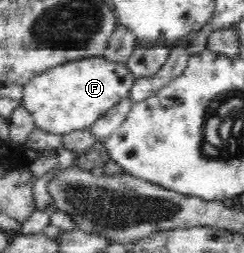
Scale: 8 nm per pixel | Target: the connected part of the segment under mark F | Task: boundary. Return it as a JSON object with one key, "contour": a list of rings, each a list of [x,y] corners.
{"contour":[[[103,57],[84,59],[52,68],[32,78],[23,87],[21,105],[32,116],[36,128],[49,134],[66,135],[88,130],[119,101],[129,97],[133,85],[132,74],[124,64],[111,63]]]}

